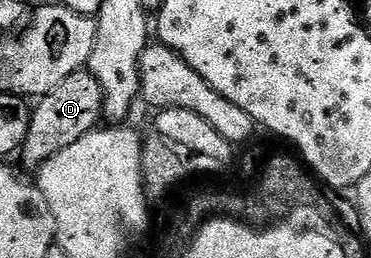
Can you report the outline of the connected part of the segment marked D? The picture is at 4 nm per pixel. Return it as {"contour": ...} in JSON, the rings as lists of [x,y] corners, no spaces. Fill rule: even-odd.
{"contour":[[[86,70],[70,74],[68,78],[59,82],[54,90],[35,101],[30,118],[30,130],[19,150],[19,159],[24,159],[26,167],[32,170],[39,169],[51,156],[66,150],[66,146],[78,142],[78,138],[82,138],[88,132],[96,131],[103,114],[104,99],[96,79]]]}

